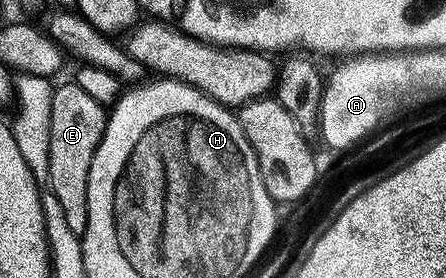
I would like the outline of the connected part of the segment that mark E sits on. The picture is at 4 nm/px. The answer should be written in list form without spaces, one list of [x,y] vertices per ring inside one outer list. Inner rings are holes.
[[[67,79],[64,85],[54,86],[53,111],[49,119],[49,187],[61,202],[65,223],[69,223],[69,228],[80,235],[86,231],[89,219],[89,167],[105,135],[108,116],[108,110],[104,105],[97,103],[97,99],[92,99],[80,85],[75,84],[74,80]]]

